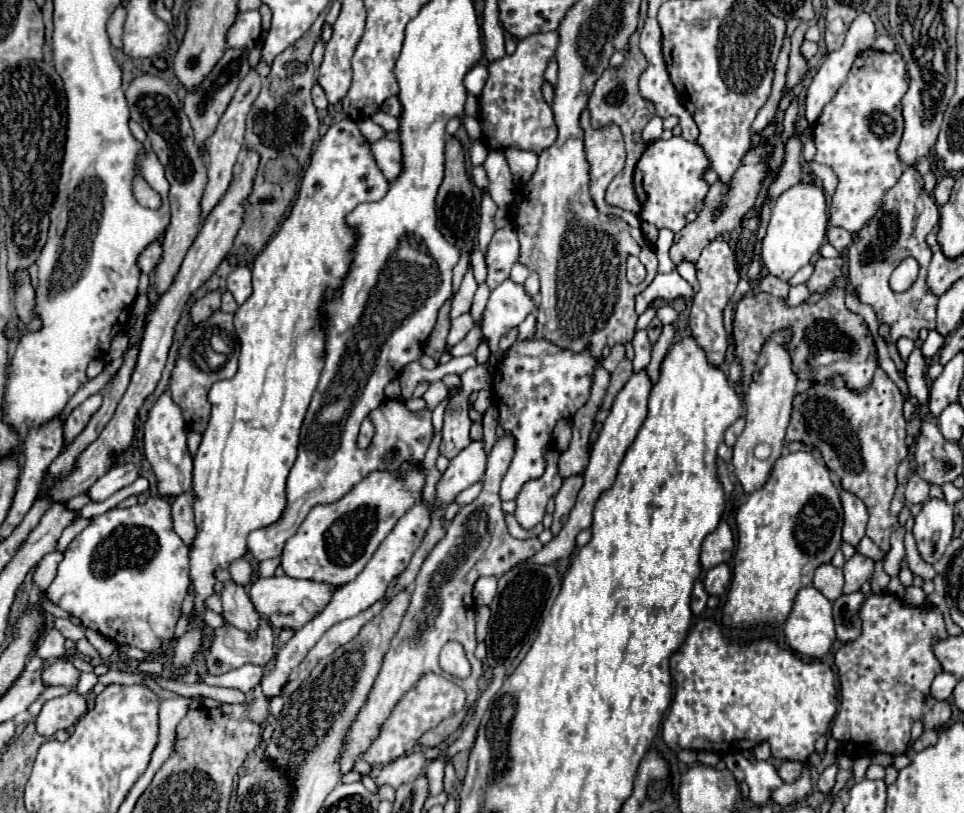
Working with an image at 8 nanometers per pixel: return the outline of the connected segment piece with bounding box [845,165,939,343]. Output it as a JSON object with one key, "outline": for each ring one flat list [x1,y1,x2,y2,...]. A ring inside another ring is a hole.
{"outline":[[909,165,905,167,899,181,885,193,885,199,877,209,875,217,867,221,863,229,853,233,853,241,845,251,845,259,847,259,845,273,859,301,873,307,879,325,889,325,893,343,899,337,909,337,915,341,923,327,935,329,935,307,939,297,933,295,927,285,927,269,933,253,925,239,931,233,931,229,939,223,939,209,929,195,929,207,925,205,925,209,919,211,919,197,921,197,921,185,917,181,917,169],[919,217,921,223,917,223],[907,257,915,257,919,261,921,265,919,277,911,285,911,289,903,293,895,293,889,287,889,277,895,271,895,267]]}

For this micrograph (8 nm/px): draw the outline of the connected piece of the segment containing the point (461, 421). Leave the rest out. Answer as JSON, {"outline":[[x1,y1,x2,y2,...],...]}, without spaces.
{"outline":[[461,389,461,393,453,395,447,409,445,409,445,423,443,423,443,441,441,441,441,455,453,459,459,455,469,443,469,395,471,391]]}

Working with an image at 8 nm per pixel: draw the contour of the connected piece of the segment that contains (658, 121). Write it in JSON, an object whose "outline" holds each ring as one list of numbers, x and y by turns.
{"outline":[[655,116,643,129,643,141,653,143,653,141,657,141,661,137,661,133,663,133,663,119]]}

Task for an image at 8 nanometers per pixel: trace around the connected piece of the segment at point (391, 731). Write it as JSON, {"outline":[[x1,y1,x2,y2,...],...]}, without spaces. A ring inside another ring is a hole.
{"outline":[[423,675,421,683,417,683,417,687,413,687,413,691,409,691,405,695,405,699,401,699,401,703,397,703,397,707,393,709,393,715,385,721,381,735,375,739,375,743,369,747,369,751,363,755,363,759,367,759,371,765,375,765,375,763,387,765,387,763,395,761,397,757,413,751,417,739,427,729,435,727,441,719,455,715,457,711,463,709,463,705,465,705,465,693,459,685,455,685,453,681,439,677,439,675]]}

